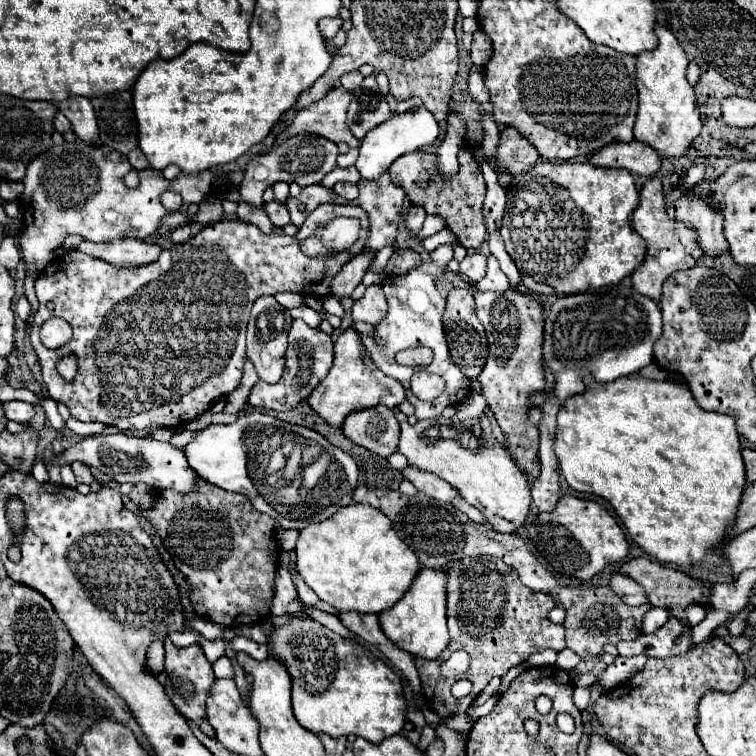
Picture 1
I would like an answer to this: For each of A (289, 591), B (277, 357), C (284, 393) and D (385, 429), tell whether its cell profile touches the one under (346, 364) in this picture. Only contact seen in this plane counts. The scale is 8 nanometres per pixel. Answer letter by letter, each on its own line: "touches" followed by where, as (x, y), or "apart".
A: apart
B: apart
C: touches (325, 376)
D: touches (366, 409)

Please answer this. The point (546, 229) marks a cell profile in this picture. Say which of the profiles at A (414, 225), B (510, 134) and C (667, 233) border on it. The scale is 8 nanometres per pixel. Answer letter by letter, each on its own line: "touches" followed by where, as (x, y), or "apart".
A: apart
B: touches (528, 169)
C: touches (638, 233)

